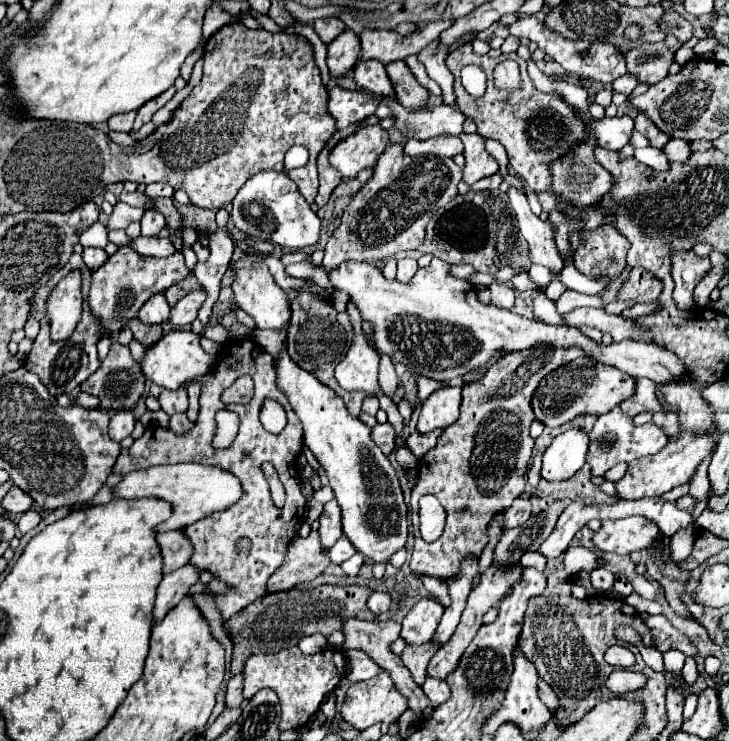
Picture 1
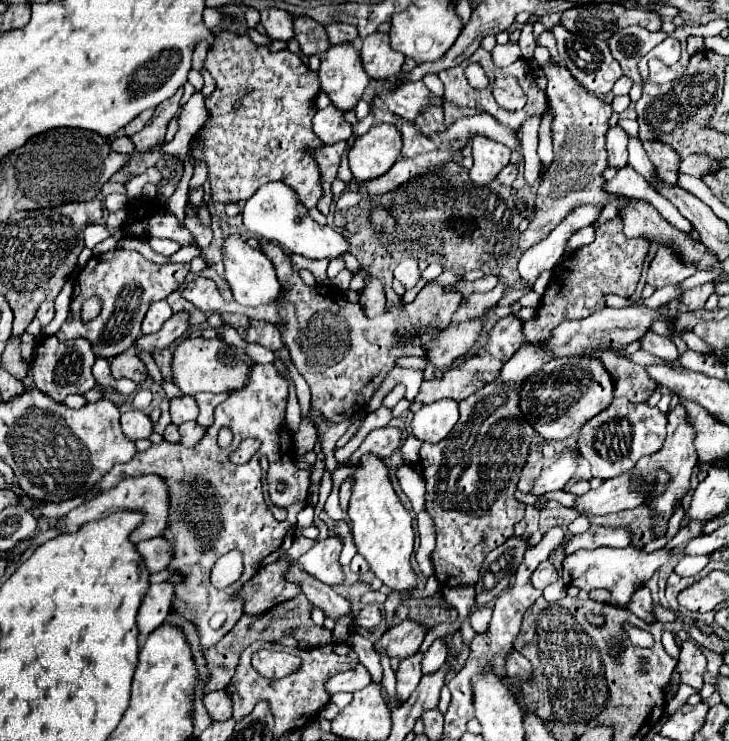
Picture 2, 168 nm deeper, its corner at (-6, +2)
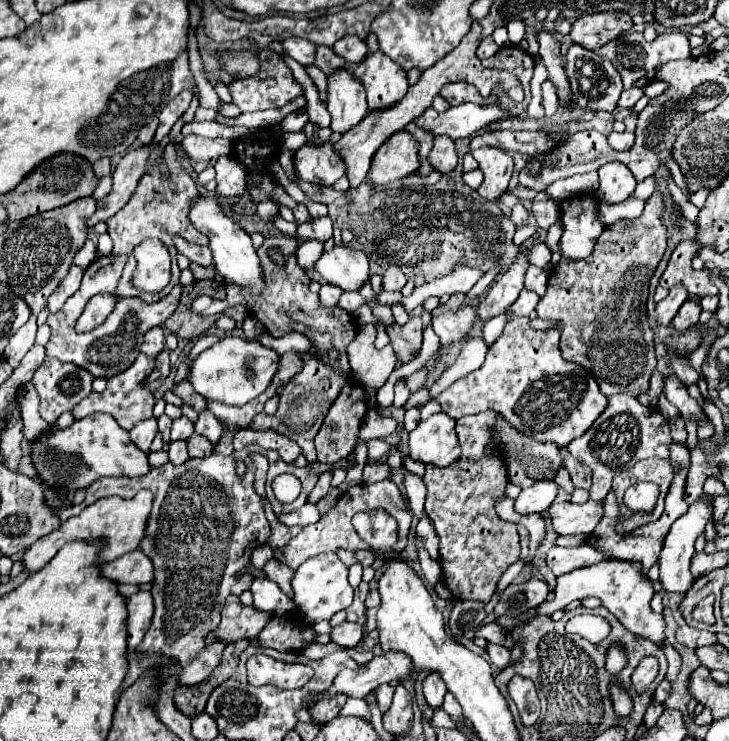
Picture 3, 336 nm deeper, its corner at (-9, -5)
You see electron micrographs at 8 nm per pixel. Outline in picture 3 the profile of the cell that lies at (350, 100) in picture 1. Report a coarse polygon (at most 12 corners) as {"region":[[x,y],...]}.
{"region":[[330,142],[296,150],[302,180],[334,186],[346,174]]}

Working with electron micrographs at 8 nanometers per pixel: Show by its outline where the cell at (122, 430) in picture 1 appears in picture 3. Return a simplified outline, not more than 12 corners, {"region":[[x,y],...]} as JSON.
{"region":[[156,418],[138,422],[130,438],[148,452],[158,432]]}

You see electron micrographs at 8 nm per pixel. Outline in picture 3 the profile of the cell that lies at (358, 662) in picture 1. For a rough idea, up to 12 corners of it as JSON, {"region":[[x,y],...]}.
{"region":[[348,694],[322,698],[310,708],[318,722],[326,724],[338,716]]}

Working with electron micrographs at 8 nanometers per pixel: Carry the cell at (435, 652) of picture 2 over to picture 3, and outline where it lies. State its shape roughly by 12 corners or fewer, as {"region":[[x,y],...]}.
{"region":[[428,674],[422,682],[430,708],[442,706],[446,684],[438,674]]}

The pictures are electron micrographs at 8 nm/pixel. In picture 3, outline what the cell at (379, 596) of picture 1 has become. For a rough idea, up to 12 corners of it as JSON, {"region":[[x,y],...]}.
{"region":[[344,622],[332,628],[332,642],[356,646],[362,638],[362,626]]}

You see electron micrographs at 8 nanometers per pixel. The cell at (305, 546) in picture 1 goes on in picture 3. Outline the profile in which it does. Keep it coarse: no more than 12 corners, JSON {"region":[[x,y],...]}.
{"region":[[226,598],[210,638],[256,638],[274,612]]}

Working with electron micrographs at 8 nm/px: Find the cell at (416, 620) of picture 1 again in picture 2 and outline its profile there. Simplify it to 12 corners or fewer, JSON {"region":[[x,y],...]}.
{"region":[[407,619],[373,643],[379,655],[405,659],[419,651],[425,625]]}

